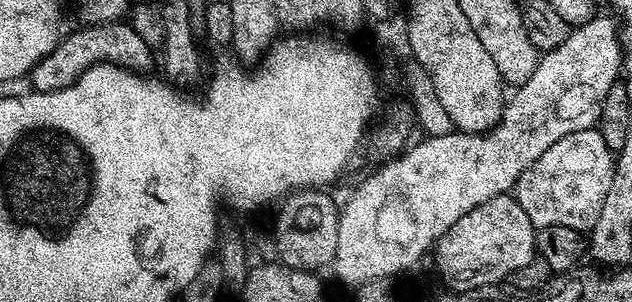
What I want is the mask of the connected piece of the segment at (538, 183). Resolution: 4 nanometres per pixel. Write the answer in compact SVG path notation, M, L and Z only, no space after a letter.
M599 128L571 132L548 147L523 172L515 183L514 196L537 229L564 226L588 231L602 211L615 170L615 154Z

